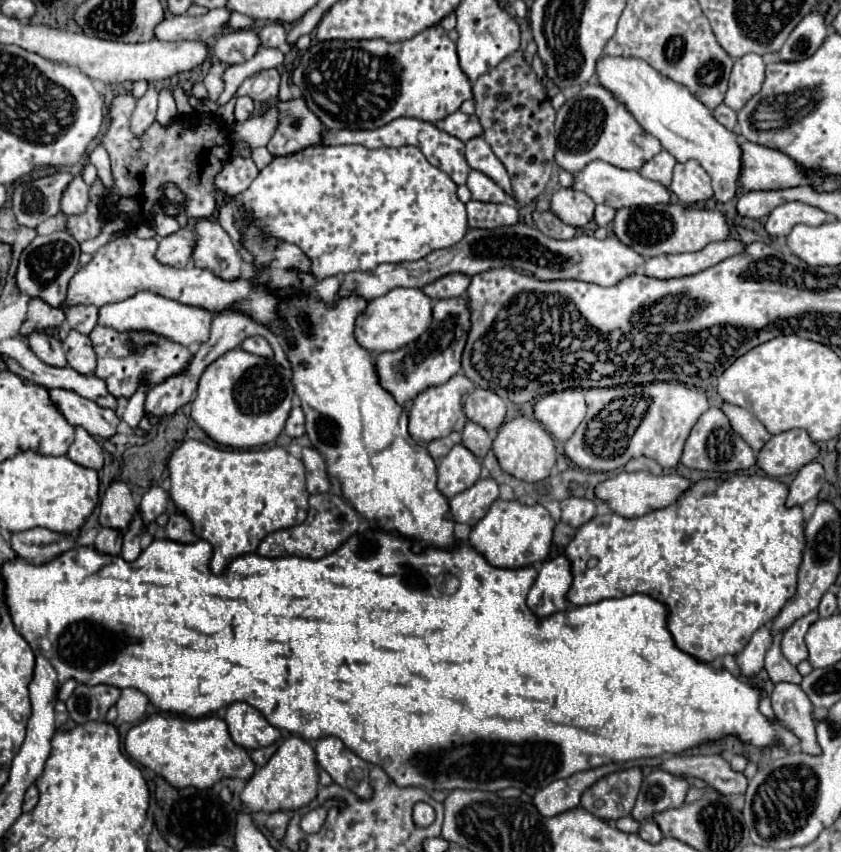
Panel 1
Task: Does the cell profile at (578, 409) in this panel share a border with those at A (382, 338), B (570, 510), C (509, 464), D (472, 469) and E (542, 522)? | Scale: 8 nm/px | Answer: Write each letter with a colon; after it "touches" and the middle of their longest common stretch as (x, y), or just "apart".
A: apart
B: apart
C: touches (544, 427)
D: apart
E: apart

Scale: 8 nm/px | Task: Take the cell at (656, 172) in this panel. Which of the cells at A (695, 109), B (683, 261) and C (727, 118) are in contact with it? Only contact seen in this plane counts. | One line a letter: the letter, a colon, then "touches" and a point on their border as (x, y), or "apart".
A: touches (671, 154)
B: apart
C: apart

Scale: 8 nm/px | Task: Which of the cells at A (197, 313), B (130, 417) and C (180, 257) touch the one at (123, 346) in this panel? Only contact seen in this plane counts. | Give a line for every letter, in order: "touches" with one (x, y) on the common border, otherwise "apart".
A: touches (145, 330)
B: touches (137, 389)
C: apart

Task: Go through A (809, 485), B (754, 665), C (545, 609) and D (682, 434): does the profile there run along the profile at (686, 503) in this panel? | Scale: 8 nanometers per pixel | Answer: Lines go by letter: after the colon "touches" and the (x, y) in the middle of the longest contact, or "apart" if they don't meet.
A: touches (785, 501)
B: touches (750, 638)
C: touches (571, 576)
D: apart

